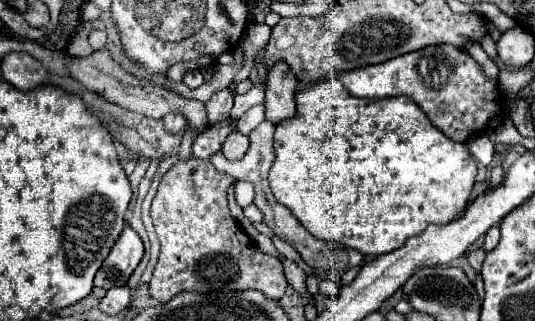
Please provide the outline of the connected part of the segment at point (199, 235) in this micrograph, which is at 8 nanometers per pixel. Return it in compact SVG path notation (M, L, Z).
M195 157L175 163L163 175L151 205L161 255L149 281L149 291L159 303L167 303L183 291L211 293L219 289L255 289L273 301L283 297L287 281L281 261L261 253L229 215L227 189L231 183L233 177L219 173L211 161L201 161Z

